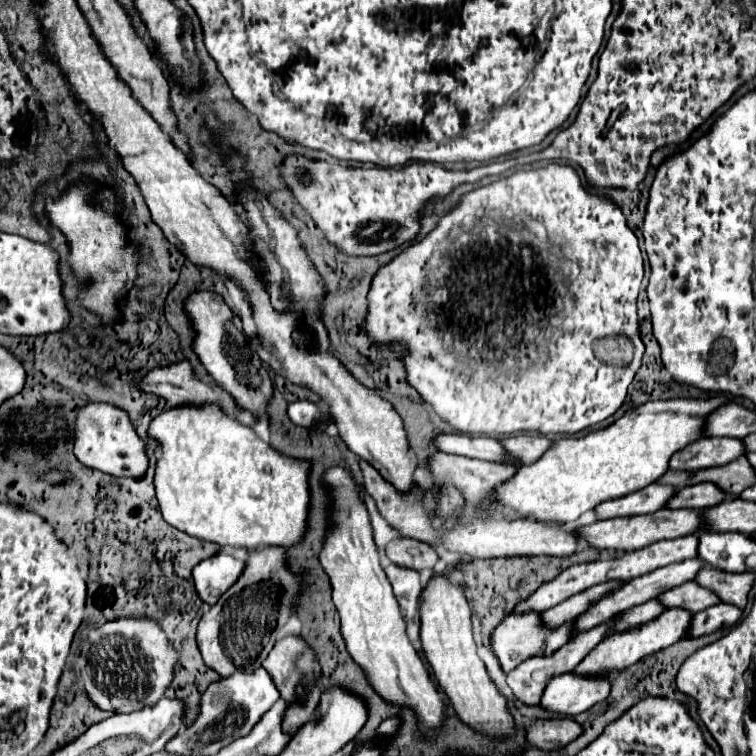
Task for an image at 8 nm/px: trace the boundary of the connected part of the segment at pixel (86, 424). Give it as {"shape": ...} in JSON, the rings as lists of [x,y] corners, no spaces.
{"shape":[[[88,404],[86,408],[80,408],[76,418],[74,454],[84,466],[106,472],[110,476],[140,478],[148,470],[144,440],[136,434],[128,412],[112,404]]]}

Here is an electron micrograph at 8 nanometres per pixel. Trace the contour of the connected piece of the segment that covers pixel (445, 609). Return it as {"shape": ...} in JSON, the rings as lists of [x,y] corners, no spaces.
{"shape":[[[432,578],[422,588],[420,598],[422,598],[420,604],[422,646],[438,684],[452,702],[452,708],[456,710],[462,722],[470,724],[480,732],[510,734],[514,730],[514,722],[512,716],[508,714],[506,698],[498,692],[498,688],[494,686],[494,682],[486,672],[482,658],[478,656],[470,620],[472,610],[464,596],[464,590],[446,578]]]}

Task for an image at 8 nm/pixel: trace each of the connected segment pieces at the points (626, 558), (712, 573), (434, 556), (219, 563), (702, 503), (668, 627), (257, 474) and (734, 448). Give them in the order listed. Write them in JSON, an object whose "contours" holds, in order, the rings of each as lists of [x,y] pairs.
{"contours":[[[[690,534],[690,536],[682,536],[682,538],[674,538],[674,540],[660,540],[660,542],[654,542],[650,544],[648,548],[640,548],[640,550],[634,550],[634,552],[622,552],[620,556],[612,556],[612,558],[604,558],[604,560],[598,560],[598,562],[590,562],[590,564],[578,564],[578,566],[570,566],[566,570],[562,570],[556,580],[548,582],[548,584],[542,584],[524,604],[518,604],[518,608],[514,612],[542,612],[546,608],[552,608],[560,602],[564,602],[568,596],[574,596],[578,592],[584,592],[586,588],[592,588],[596,584],[604,584],[604,582],[610,582],[610,580],[632,580],[634,576],[644,576],[656,568],[664,568],[668,564],[674,564],[674,562],[682,562],[682,560],[688,560],[688,558],[696,558],[696,548],[698,548],[698,536]]],[[[704,564],[700,568],[700,572],[696,574],[694,582],[708,588],[710,592],[714,592],[722,602],[732,604],[742,610],[746,606],[748,592],[754,582],[754,574],[752,572],[730,574],[730,572],[720,572],[720,570]]],[[[412,538],[390,540],[388,546],[386,546],[386,556],[394,564],[402,564],[402,566],[414,568],[414,570],[434,568],[438,564],[438,560],[440,560],[434,546],[430,546],[426,542],[412,540]]],[[[218,552],[212,558],[202,560],[192,572],[200,598],[210,606],[218,602],[218,598],[238,580],[244,566],[246,564],[242,560],[228,552]]],[[[704,482],[704,484],[694,484],[694,486],[686,486],[686,488],[678,490],[666,502],[666,508],[672,508],[672,510],[676,510],[676,508],[702,510],[702,508],[708,508],[708,506],[722,502],[722,498],[726,498],[726,496],[720,492],[720,488],[716,488],[710,482]]],[[[672,608],[638,628],[614,632],[612,636],[602,640],[602,644],[598,644],[598,648],[594,648],[594,652],[590,652],[590,656],[586,656],[586,660],[582,660],[582,664],[578,664],[576,672],[580,672],[580,674],[610,674],[610,672],[618,672],[622,668],[628,668],[634,662],[638,662],[640,658],[644,658],[652,652],[658,652],[658,650],[678,642],[680,638],[684,638],[686,628],[690,626],[690,616],[692,614],[682,608]]],[[[182,406],[166,410],[150,424],[148,434],[162,446],[162,458],[156,464],[156,498],[164,520],[206,542],[230,548],[260,550],[264,546],[296,546],[306,538],[310,516],[310,468],[306,458],[292,458],[260,440],[250,426],[220,412],[218,406]]],[[[700,438],[678,450],[670,460],[670,470],[702,470],[722,466],[742,456],[742,440],[736,438]]]]}

